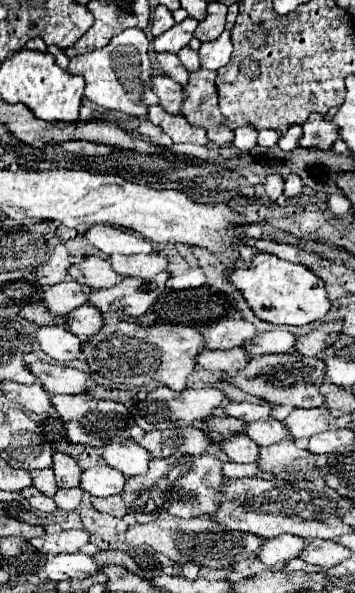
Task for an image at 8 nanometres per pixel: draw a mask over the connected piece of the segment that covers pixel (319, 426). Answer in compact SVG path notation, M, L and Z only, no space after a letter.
M325 406L313 408L313 410L295 408L285 418L285 424L291 430L293 440L311 438L313 434L319 434L319 432L325 432L325 430L339 430L337 422L339 420L333 418L333 414L329 414L329 410L325 410Z

